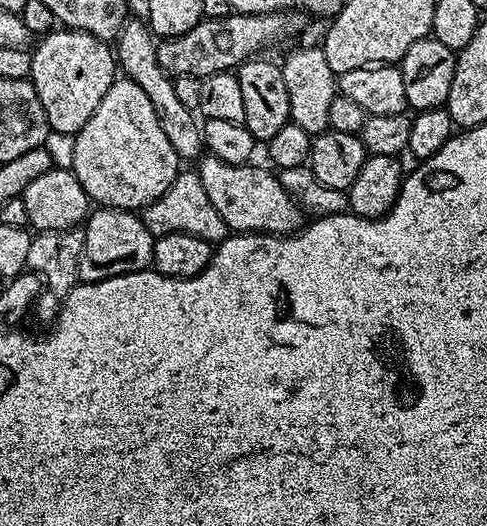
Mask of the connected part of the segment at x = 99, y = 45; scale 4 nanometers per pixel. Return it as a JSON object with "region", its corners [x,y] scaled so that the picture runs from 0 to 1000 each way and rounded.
{"region":[[[117,51],[80,72],[74,93],[64,95],[66,135],[62,152],[78,188],[86,188],[86,211],[94,211],[99,241],[111,253],[160,257],[185,219],[201,211],[209,181],[242,152],[242,118],[232,87],[201,76],[193,67],[158,55]]]}

